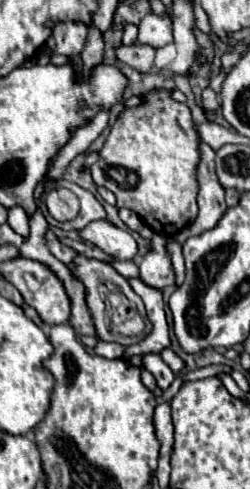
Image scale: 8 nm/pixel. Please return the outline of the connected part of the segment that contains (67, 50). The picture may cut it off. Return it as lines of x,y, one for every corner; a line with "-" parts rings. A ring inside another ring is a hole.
60,22
56,24
56,28
52,30
52,36
56,40
56,50
50,50
45,45
42,53
46,56
61,54
64,56
74,56
82,52
84,40
86,40
86,24
84,26
76,26
74,22

